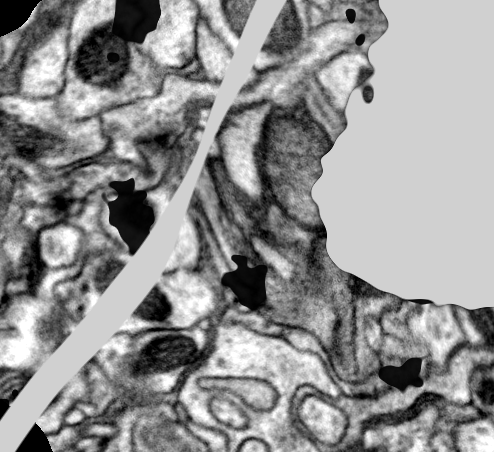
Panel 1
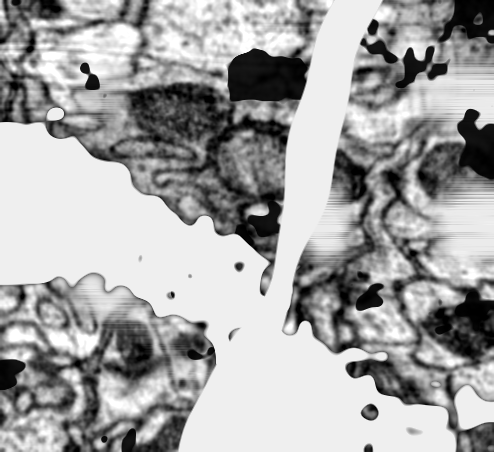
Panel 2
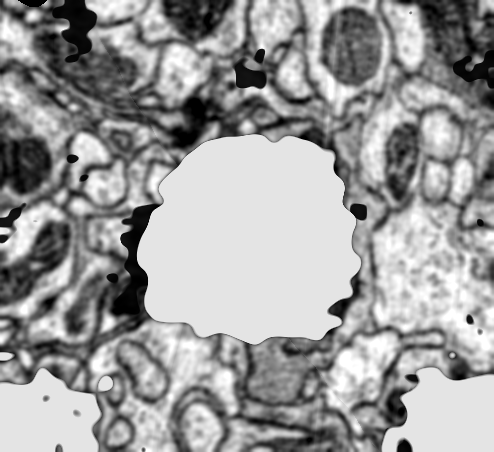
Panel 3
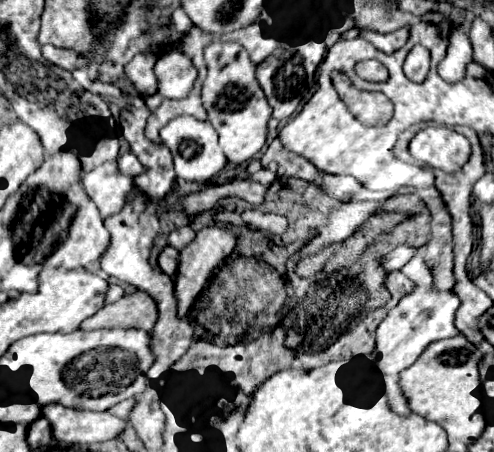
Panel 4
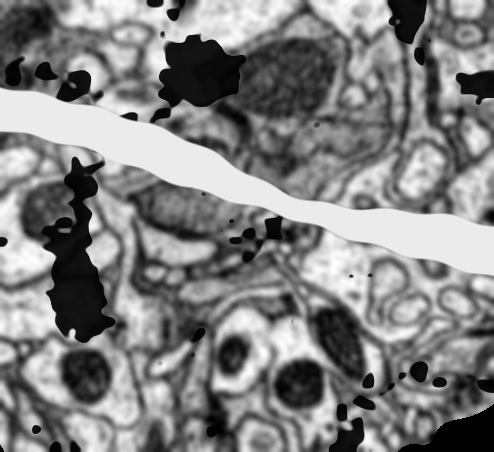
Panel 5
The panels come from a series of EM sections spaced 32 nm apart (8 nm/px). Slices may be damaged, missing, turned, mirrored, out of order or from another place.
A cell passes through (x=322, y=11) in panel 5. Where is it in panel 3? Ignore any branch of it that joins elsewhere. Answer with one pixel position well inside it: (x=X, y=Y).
(x=356, y=376)

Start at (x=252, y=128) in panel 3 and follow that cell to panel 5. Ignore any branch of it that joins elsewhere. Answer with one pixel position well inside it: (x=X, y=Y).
(x=175, y=275)

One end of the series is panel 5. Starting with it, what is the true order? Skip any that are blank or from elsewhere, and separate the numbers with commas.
5, 1, 4, 2, 3

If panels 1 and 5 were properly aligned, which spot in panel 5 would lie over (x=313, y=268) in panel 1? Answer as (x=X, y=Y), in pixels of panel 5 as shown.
(x=271, y=158)

